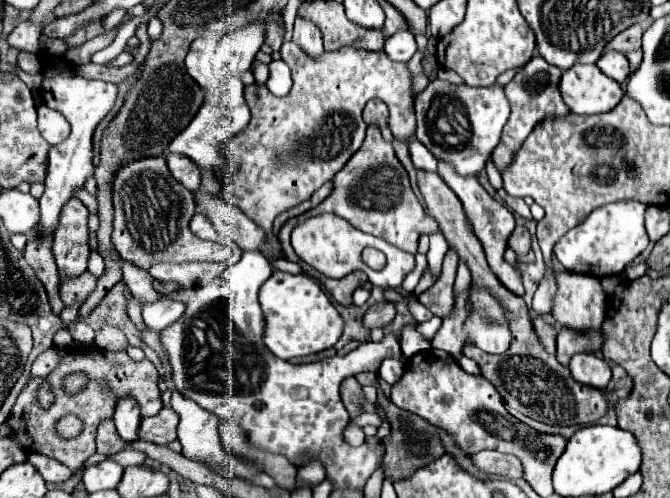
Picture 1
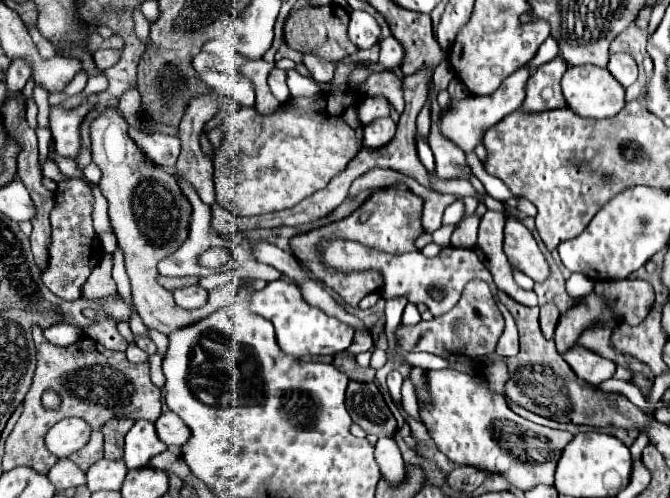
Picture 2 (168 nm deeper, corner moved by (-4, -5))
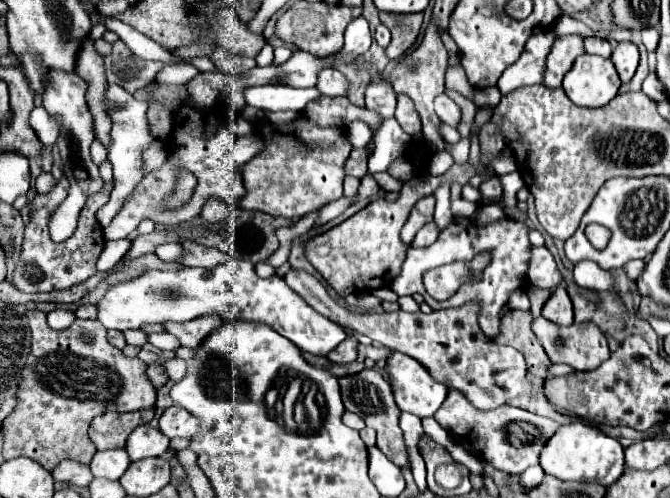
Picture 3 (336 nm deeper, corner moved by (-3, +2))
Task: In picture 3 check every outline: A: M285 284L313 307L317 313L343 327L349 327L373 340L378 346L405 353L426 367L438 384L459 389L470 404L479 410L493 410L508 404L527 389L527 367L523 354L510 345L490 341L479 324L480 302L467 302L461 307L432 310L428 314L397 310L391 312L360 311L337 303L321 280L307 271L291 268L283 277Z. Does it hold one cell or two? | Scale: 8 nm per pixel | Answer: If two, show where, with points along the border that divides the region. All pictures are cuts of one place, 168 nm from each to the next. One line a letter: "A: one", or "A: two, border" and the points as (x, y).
A: one

